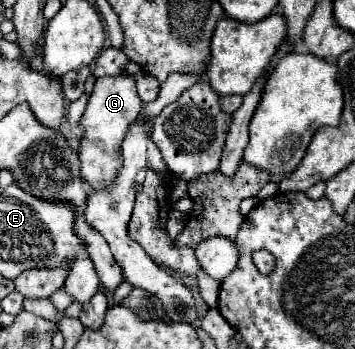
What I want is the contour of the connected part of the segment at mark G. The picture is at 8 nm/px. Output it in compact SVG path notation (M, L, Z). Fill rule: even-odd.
M104 76L98 78L94 90L88 98L88 106L80 118L80 128L84 136L80 140L78 156L80 156L80 176L90 186L108 186L122 166L122 140L128 134L128 128L138 120L142 110L142 100L136 92L136 80L132 76Z

